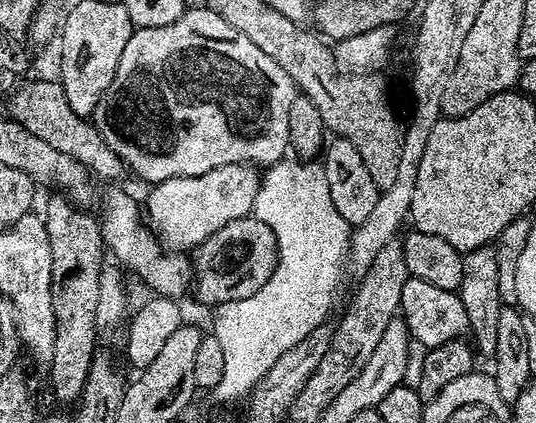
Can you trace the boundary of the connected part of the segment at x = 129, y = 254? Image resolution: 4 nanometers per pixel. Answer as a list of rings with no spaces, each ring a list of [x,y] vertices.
[[[113,193],[99,212],[101,234],[108,252],[121,262],[130,274],[138,273],[153,288],[154,294],[181,299],[191,289],[191,261],[177,251],[163,251],[150,226],[143,220],[143,209],[133,197],[125,193]]]

